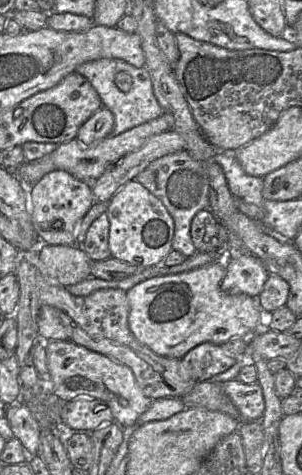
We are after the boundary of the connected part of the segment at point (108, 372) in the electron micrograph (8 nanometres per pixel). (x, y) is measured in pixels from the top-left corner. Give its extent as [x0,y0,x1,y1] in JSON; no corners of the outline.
[43,340,152,427]

